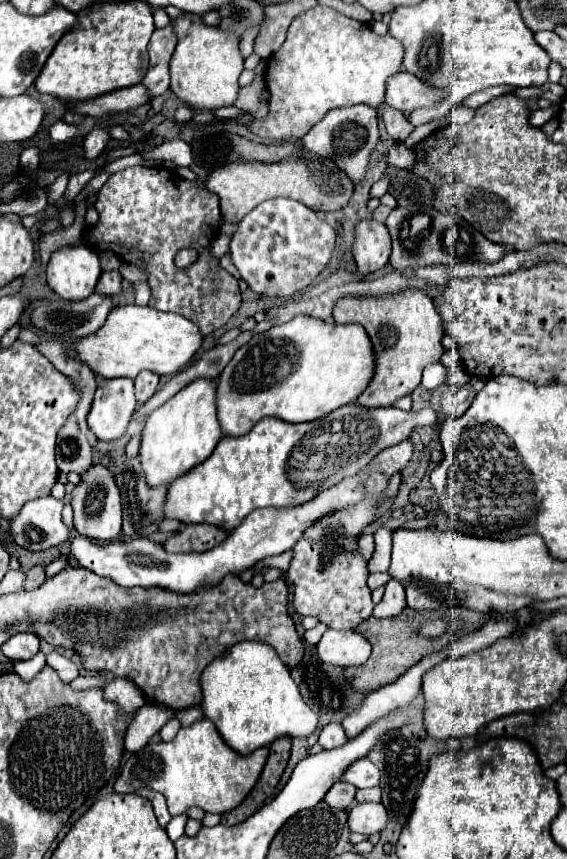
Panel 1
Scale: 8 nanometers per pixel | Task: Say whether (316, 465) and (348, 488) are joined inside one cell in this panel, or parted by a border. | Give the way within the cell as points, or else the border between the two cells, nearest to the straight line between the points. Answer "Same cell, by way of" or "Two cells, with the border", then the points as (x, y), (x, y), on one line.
Two cells, with the border (302, 504), (309, 502), (313, 497), (321, 494), (321, 491), (326, 491), (329, 487), (340, 483), (343, 479), (356, 475), (373, 460), (373, 457)

